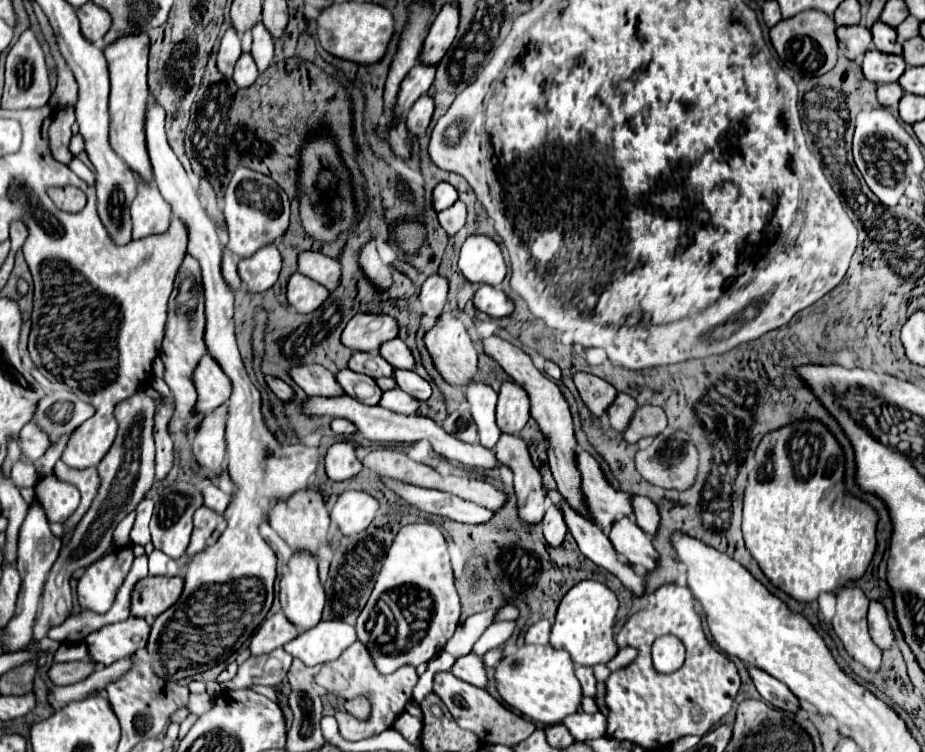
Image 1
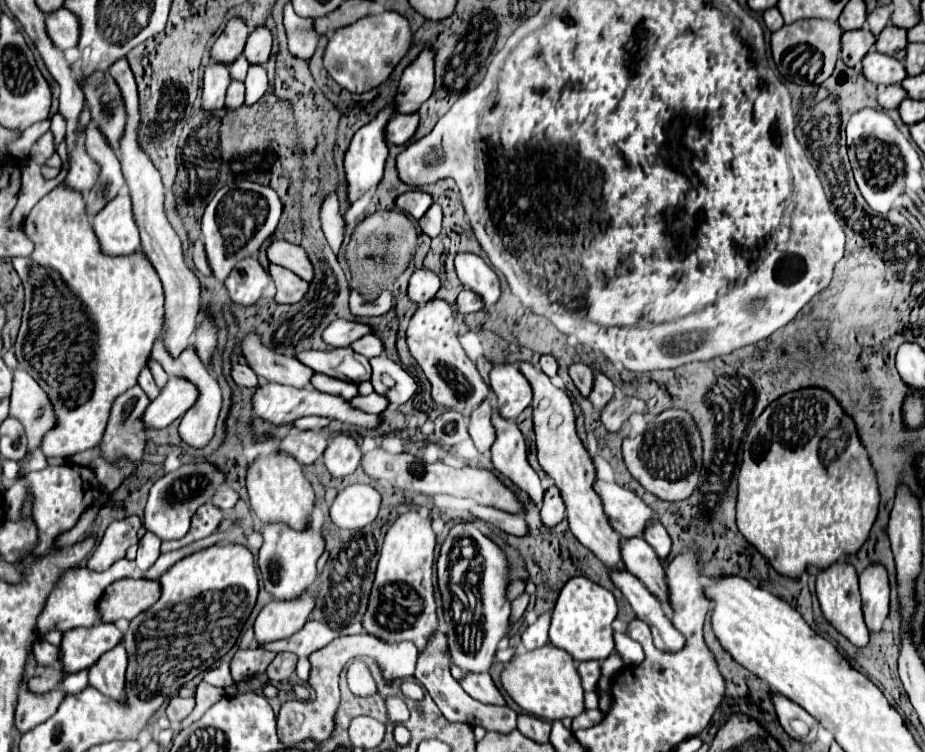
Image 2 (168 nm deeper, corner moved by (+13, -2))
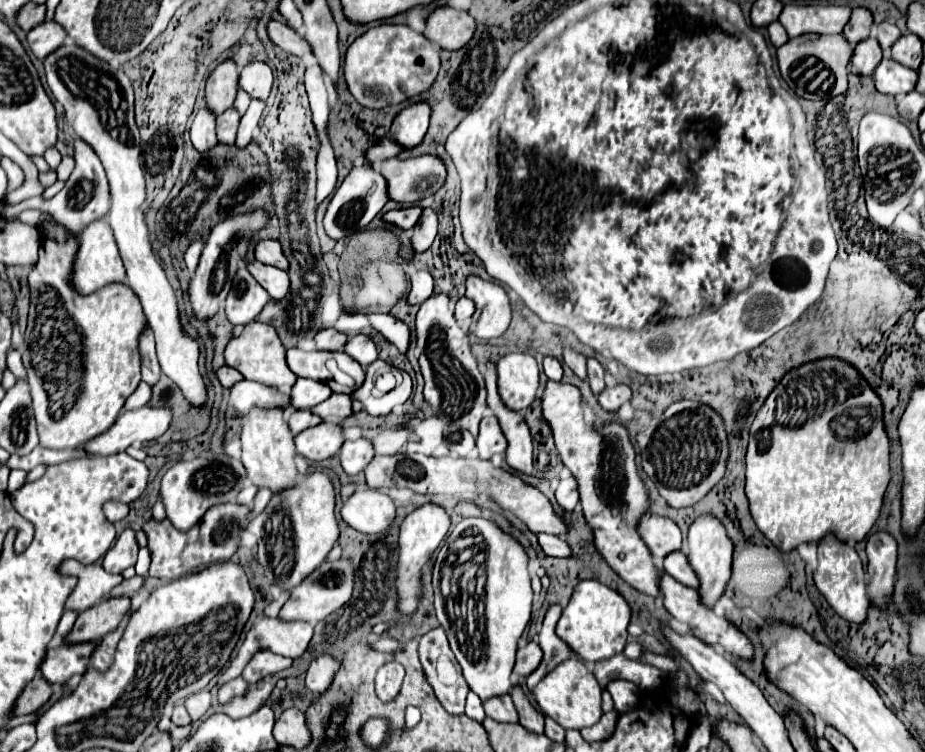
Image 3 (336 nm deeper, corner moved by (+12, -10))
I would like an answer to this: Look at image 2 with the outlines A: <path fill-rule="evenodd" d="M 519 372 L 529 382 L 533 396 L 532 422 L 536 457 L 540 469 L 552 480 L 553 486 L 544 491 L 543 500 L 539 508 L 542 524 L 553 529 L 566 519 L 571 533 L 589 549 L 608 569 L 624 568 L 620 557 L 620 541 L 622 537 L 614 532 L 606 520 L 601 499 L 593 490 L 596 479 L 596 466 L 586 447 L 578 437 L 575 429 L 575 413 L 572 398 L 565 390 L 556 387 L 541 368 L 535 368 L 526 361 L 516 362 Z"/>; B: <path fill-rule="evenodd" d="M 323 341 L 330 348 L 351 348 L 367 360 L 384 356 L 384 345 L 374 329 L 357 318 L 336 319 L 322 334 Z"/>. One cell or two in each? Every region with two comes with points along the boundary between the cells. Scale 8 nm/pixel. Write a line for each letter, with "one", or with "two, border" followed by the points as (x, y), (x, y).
A: two, border (553, 486), (560, 495), (566, 518)
B: two, border (373, 334), (365, 334), (350, 347)

